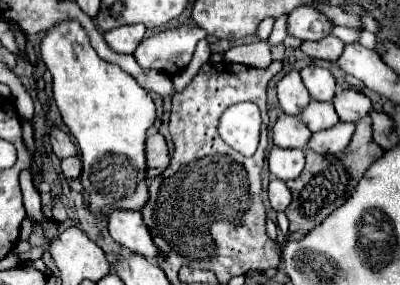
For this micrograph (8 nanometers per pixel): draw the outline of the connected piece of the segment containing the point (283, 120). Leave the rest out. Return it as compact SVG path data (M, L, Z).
M281 115L273 127L273 143L281 149L303 149L313 133L299 117Z

